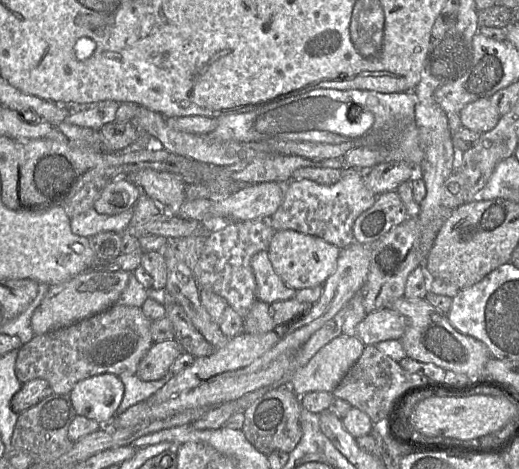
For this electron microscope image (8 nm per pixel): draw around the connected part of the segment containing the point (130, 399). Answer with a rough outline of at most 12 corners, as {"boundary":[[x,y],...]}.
{"boundary":[[122,373],[124,396],[117,409],[147,401],[165,385],[169,375],[143,381],[136,374]]}

